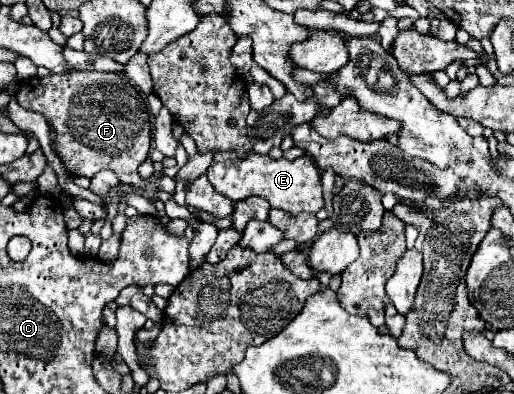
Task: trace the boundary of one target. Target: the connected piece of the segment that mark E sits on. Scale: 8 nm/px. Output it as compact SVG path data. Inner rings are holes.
M216 152L210 168L206 170L208 180L220 192L222 196L238 202L244 200L242 196L262 196L270 202L272 208L280 208L290 212L292 216L300 212L316 214L322 206L322 182L320 182L320 170L314 164L310 156L302 156L296 160L274 160L270 156L262 154L250 154L244 158L238 158L236 152Z

